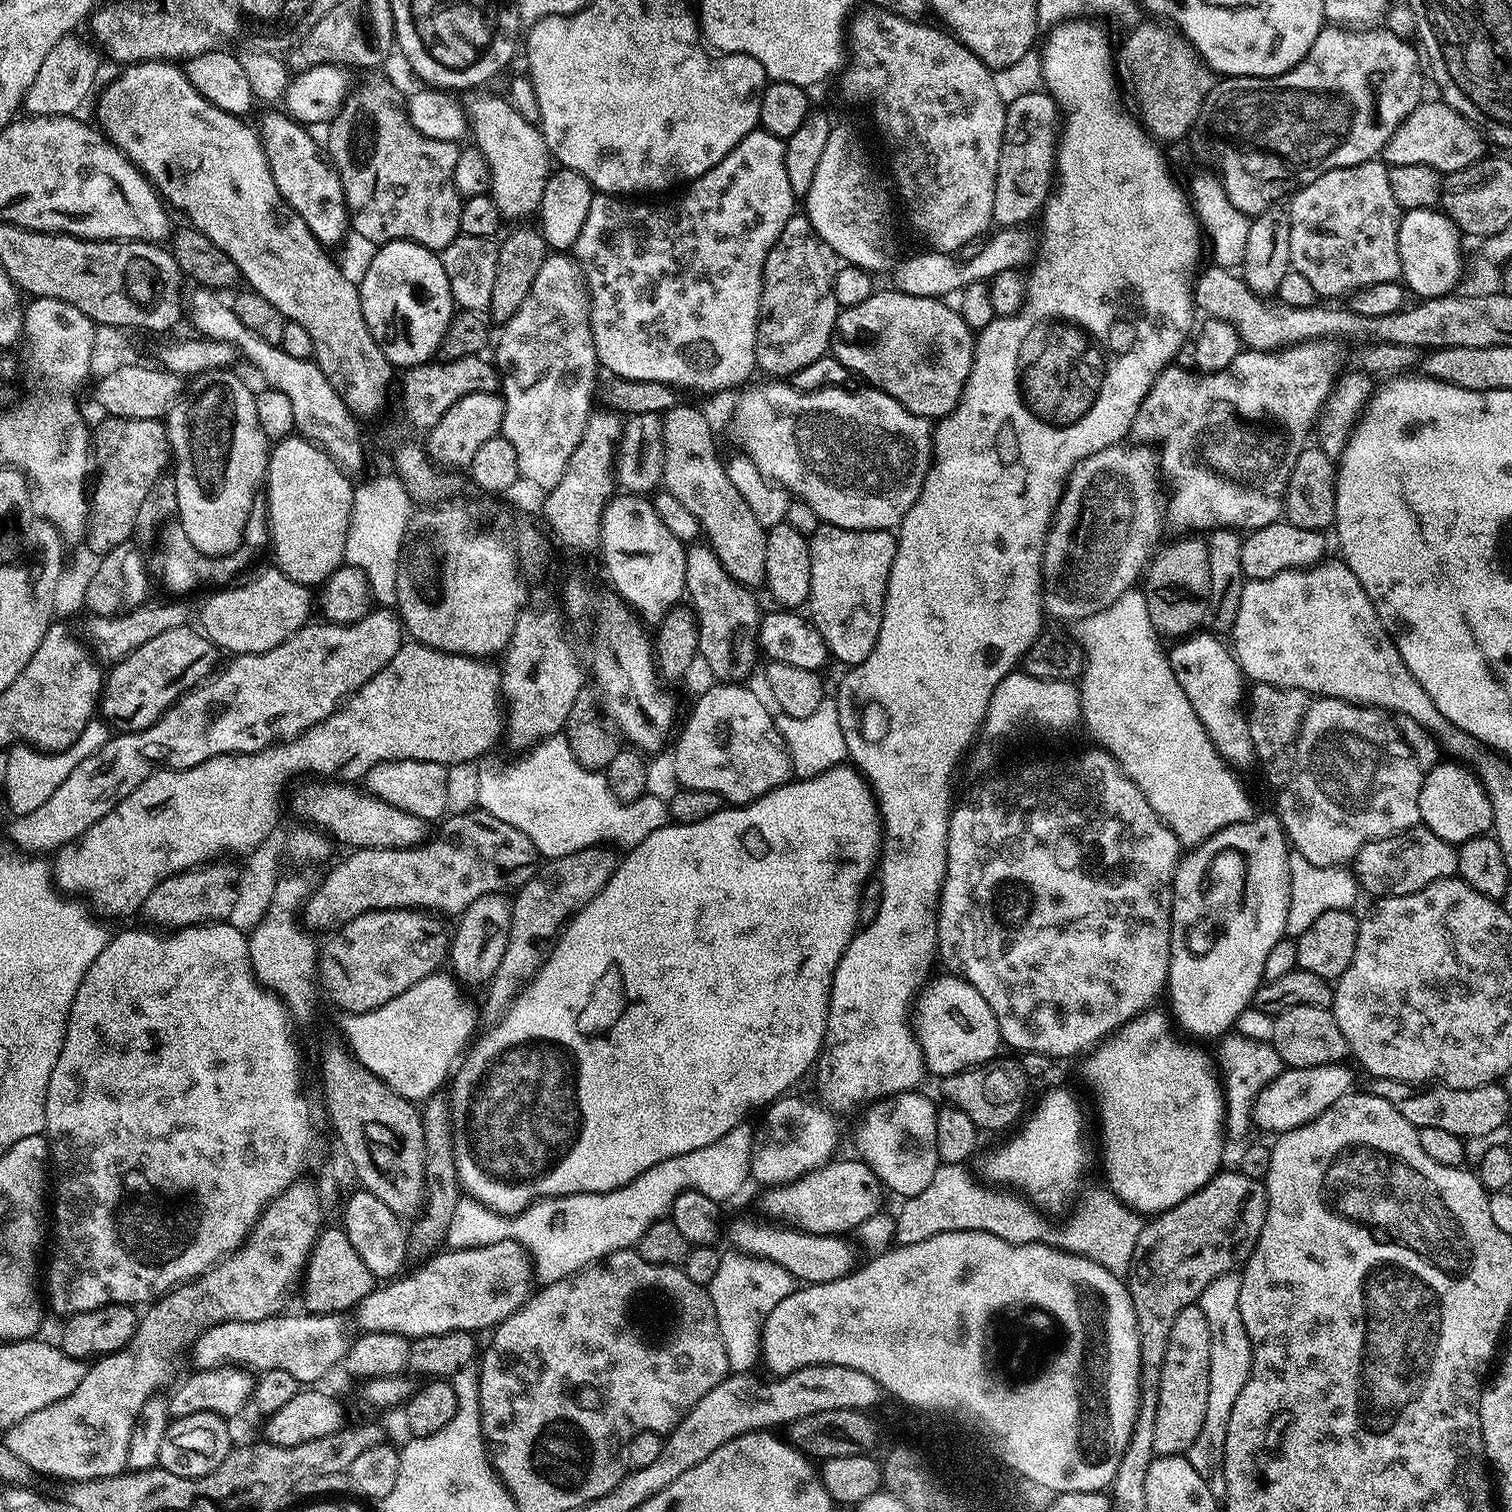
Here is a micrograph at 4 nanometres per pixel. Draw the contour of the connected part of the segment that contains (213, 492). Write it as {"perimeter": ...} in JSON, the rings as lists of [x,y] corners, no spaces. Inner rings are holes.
{"perimeter":[[[232,370],[201,372],[191,381],[192,389],[189,387],[173,401],[166,415],[168,447],[177,484],[178,521],[190,542],[208,556],[230,555],[243,545],[244,527],[268,471],[270,441],[262,426],[258,426],[256,392],[248,389],[243,378],[234,373]]]}

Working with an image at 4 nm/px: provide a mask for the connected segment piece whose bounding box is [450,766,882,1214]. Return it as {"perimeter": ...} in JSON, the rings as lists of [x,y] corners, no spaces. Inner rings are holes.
{"perimeter":[[[841,766],[821,776],[816,776],[814,779],[796,778],[783,784],[780,788],[770,790],[762,798],[751,800],[749,804],[721,807],[718,814],[710,814],[710,818],[702,818],[702,822],[693,824],[669,822],[662,830],[654,830],[639,842],[641,844],[625,860],[623,857],[617,863],[610,882],[606,882],[603,890],[582,911],[576,913],[568,921],[564,931],[552,945],[552,952],[546,963],[540,968],[538,975],[513,1000],[511,1007],[493,1027],[495,1029],[476,1048],[474,1046],[471,1049],[473,1052],[468,1058],[466,1056],[463,1059],[464,1069],[461,1070],[460,1076],[456,1080],[454,1094],[451,1093],[450,1096],[456,1173],[460,1179],[461,1189],[464,1189],[471,1197],[483,1201],[496,1212],[514,1214],[528,1207],[534,1200],[543,1200],[545,1196],[569,1196],[579,1192],[618,1190],[622,1186],[634,1182],[634,1178],[638,1178],[638,1174],[650,1170],[650,1166],[658,1166],[658,1162],[666,1162],[678,1154],[690,1154],[690,1150],[698,1150],[701,1146],[710,1146],[710,1142],[718,1142],[718,1138],[722,1138],[722,1134],[730,1134],[730,1130],[734,1130],[734,1126],[745,1123],[751,1112],[758,1111],[757,1113],[759,1113],[761,1110],[767,1109],[768,1105],[775,1100],[779,1100],[781,1096],[791,1093],[795,1089],[792,1087],[811,1068],[813,1071],[814,1065],[822,1055],[824,1034],[828,1031],[828,1003],[832,993],[834,970],[838,966],[846,946],[858,931],[860,891],[864,889],[864,883],[870,879],[877,867],[878,853],[882,843],[882,822],[878,817],[875,801],[872,799],[864,777],[856,771],[855,767]]]}

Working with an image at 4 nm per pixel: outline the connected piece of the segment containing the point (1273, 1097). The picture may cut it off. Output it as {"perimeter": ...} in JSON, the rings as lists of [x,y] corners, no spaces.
{"perimeter":[[[1344,1064],[1326,1066],[1286,1068],[1257,1095],[1252,1110],[1253,1125],[1264,1132],[1280,1135],[1312,1121],[1320,1113],[1344,1097],[1353,1087],[1354,1078]]]}

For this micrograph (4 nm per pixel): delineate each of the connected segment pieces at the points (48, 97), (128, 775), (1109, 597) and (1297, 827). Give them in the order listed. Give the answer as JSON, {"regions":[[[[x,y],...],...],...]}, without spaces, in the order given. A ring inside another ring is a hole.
{"regions":[[[[72,34],[63,36],[58,46],[54,46],[54,50],[46,54],[34,82],[30,82],[30,90],[26,90],[24,95],[22,108],[29,117],[70,116],[79,113],[84,99],[93,95],[92,83],[96,80],[97,53],[90,52],[80,41],[75,40],[76,38]]],[[[372,610],[367,616],[363,616],[358,622],[353,624],[330,624],[327,622],[309,622],[304,627],[299,628],[295,634],[288,640],[284,640],[278,646],[274,646],[274,650],[266,650],[258,654],[249,654],[242,656],[239,654],[233,655],[232,660],[224,669],[213,671],[203,682],[191,688],[189,692],[184,693],[183,696],[177,698],[174,703],[166,709],[157,719],[156,723],[152,724],[144,732],[126,732],[123,734],[113,735],[108,738],[104,745],[93,754],[92,757],[86,758],[85,761],[79,762],[78,766],[74,767],[70,776],[66,778],[58,790],[50,796],[50,800],[41,806],[39,810],[34,813],[26,814],[25,816],[15,817],[12,824],[12,838],[17,843],[15,844],[19,849],[30,854],[52,854],[64,847],[65,844],[72,843],[73,840],[79,838],[86,830],[90,830],[90,826],[94,826],[94,822],[98,822],[106,814],[110,814],[110,810],[114,810],[114,806],[118,806],[118,802],[122,802],[122,798],[126,798],[126,794],[130,794],[134,790],[138,790],[138,786],[142,786],[142,782],[146,782],[146,778],[152,775],[157,770],[175,770],[177,768],[193,768],[202,762],[206,762],[215,756],[230,756],[233,754],[247,754],[249,752],[261,752],[264,748],[273,747],[281,742],[289,742],[297,737],[303,735],[304,732],[315,727],[316,724],[321,724],[328,716],[333,716],[338,711],[338,705],[347,700],[353,692],[357,692],[361,686],[365,684],[370,678],[374,678],[374,674],[378,674],[382,670],[382,666],[386,666],[386,662],[390,662],[390,658],[394,658],[394,654],[398,654],[400,645],[402,643],[402,624],[399,619],[391,611],[388,610]]],[[[1121,442],[1112,444],[1106,450],[1098,450],[1094,454],[1090,454],[1086,459],[1080,460],[1072,467],[1072,473],[1064,485],[1064,492],[1060,495],[1060,501],[1056,504],[1056,513],[1052,515],[1052,525],[1048,528],[1048,535],[1044,538],[1044,560],[1040,563],[1040,571],[1042,573],[1042,599],[1044,602],[1045,613],[1049,617],[1052,616],[1056,620],[1069,620],[1075,622],[1098,614],[1102,610],[1106,610],[1118,598],[1122,598],[1122,594],[1133,591],[1137,587],[1138,581],[1143,577],[1149,560],[1156,555],[1161,547],[1162,539],[1160,535],[1164,532],[1164,520],[1166,524],[1166,494],[1160,489],[1160,476],[1162,477],[1162,468],[1158,463],[1158,456],[1151,452],[1151,447],[1139,448],[1136,444],[1128,444],[1129,442]]],[[[1253,683],[1247,717],[1252,727],[1250,748],[1256,751],[1269,786],[1276,791],[1274,811],[1284,827],[1284,834],[1289,845],[1314,866],[1347,865],[1355,861],[1364,844],[1390,838],[1421,823],[1418,794],[1422,790],[1425,769],[1418,766],[1389,713],[1334,696]]]]}

